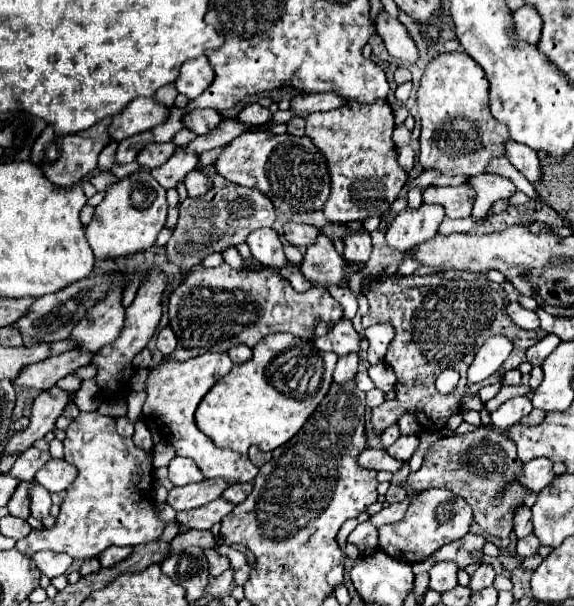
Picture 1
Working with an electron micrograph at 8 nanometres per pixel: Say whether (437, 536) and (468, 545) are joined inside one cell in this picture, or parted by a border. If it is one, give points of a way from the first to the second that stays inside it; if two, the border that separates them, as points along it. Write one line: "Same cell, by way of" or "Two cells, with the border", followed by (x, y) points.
Two cells, with the border (412, 565), (428, 560), (435, 552), (439, 551), (439, 548), (459, 540), (459, 538), (470, 533)

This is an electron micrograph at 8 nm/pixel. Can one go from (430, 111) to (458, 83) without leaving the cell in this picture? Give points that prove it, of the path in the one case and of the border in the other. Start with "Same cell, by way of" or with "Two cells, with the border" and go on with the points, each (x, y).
Same cell, by way of (449, 103)

